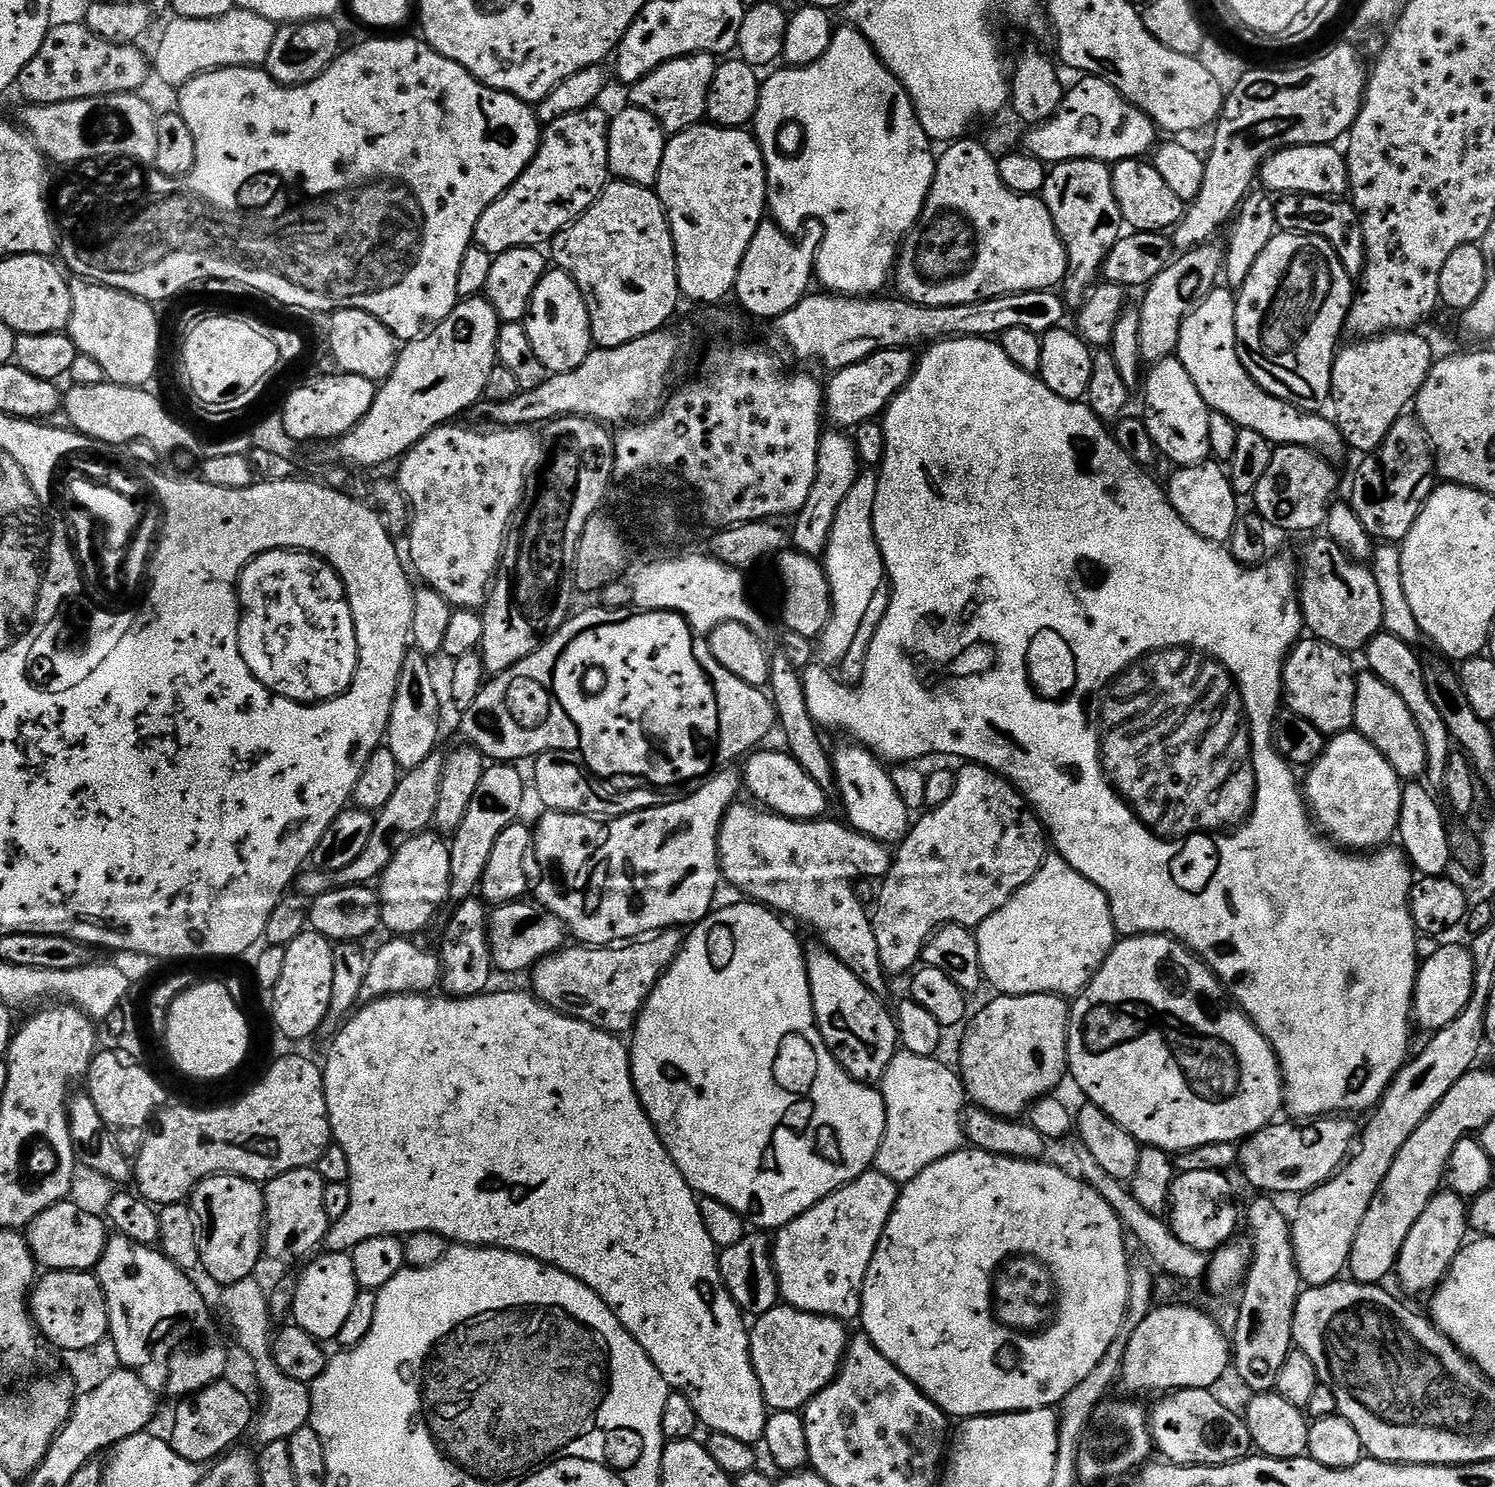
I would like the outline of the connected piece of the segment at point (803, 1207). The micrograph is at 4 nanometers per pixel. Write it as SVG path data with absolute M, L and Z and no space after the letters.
M743 903L732 904L721 912L713 911L687 933L684 943L680 945L680 953L660 977L650 998L644 1003L640 1017L636 1019L635 1029L630 1036L632 1081L662 1146L666 1146L670 1158L674 1158L674 1166L682 1170L682 1178L686 1178L693 1192L730 1206L730 1210L743 1216L745 1221L752 1223L753 1220L760 1227L757 1229L779 1230L875 1165L886 1130L886 1106L879 1087L863 1084L848 1076L826 1046L816 1025L806 952L803 947L800 949L795 934L787 928L789 925L763 904Z

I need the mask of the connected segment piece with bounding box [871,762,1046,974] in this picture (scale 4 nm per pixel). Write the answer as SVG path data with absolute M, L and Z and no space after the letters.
M968 762L963 767L956 777L954 794L950 794L942 806L925 811L925 816L909 827L907 836L895 849L892 868L881 883L884 885L878 888L880 901L871 918L878 938L880 967L885 973L911 973L924 955L924 945L937 928L946 924L960 924L969 930L977 928L990 914L1006 906L1012 895L1026 886L1044 864L1046 829L1016 785L983 764Z

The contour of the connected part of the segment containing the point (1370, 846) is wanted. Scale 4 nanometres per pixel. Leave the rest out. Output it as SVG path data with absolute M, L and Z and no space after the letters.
M1355 730L1339 732L1324 745L1324 752L1307 769L1302 791L1315 823L1325 837L1348 850L1380 850L1397 835L1404 789L1399 774L1365 736Z

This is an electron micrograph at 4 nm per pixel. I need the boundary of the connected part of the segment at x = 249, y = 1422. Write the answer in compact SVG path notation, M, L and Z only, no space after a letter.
M216 1381L177 1403L179 1405L174 1412L168 1441L176 1454L194 1465L204 1466L204 1463L207 1465L219 1459L253 1425L256 1408L253 1408L249 1398L238 1387L226 1381Z

